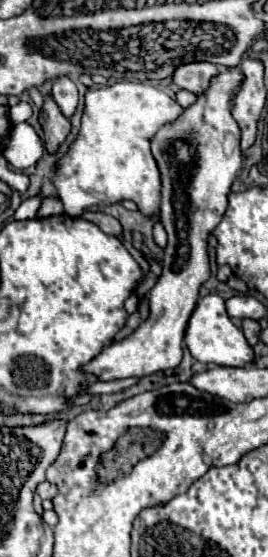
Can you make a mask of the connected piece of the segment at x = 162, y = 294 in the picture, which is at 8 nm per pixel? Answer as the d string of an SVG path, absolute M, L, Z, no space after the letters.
M238 68L222 70L212 80L212 86L202 96L198 96L196 104L186 108L184 114L176 122L162 126L156 132L156 138L152 140L152 154L154 154L154 158L160 166L160 174L162 174L160 222L164 224L166 234L168 234L168 246L166 246L164 258L162 258L162 276L158 278L156 286L150 290L150 306L152 306L150 318L146 322L142 322L140 328L132 336L110 344L108 348L102 350L100 356L96 356L88 366L84 366L84 370L96 374L102 382L122 380L122 378L130 378L130 376L148 376L158 370L176 368L182 360L182 338L184 338L188 318L198 302L200 286L210 278L208 236L226 212L230 186L242 166L240 128L230 114L232 98L236 96L240 82L242 82L242 74L238 72Z

